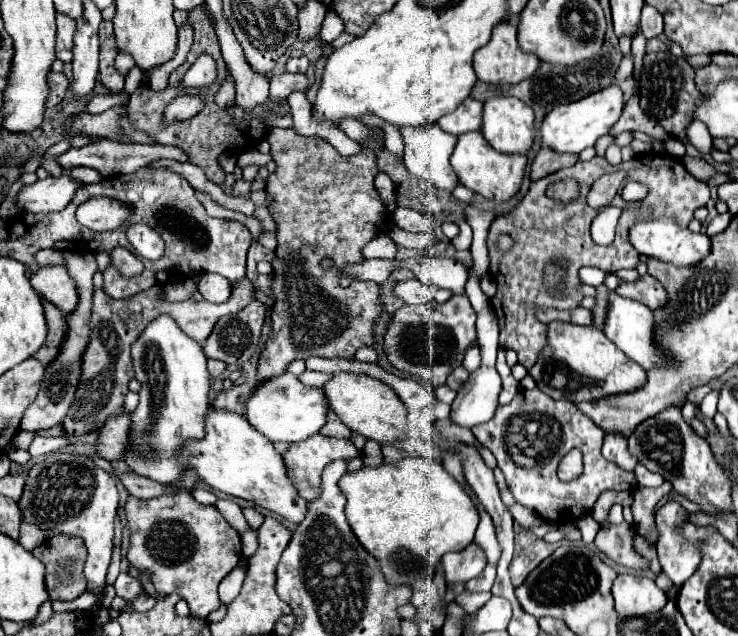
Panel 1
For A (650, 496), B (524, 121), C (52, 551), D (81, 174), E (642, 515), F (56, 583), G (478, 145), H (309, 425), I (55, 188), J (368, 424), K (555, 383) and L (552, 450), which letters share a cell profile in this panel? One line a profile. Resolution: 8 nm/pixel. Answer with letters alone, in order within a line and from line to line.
A E
B
C F
D
G
H
I
J
K
L

